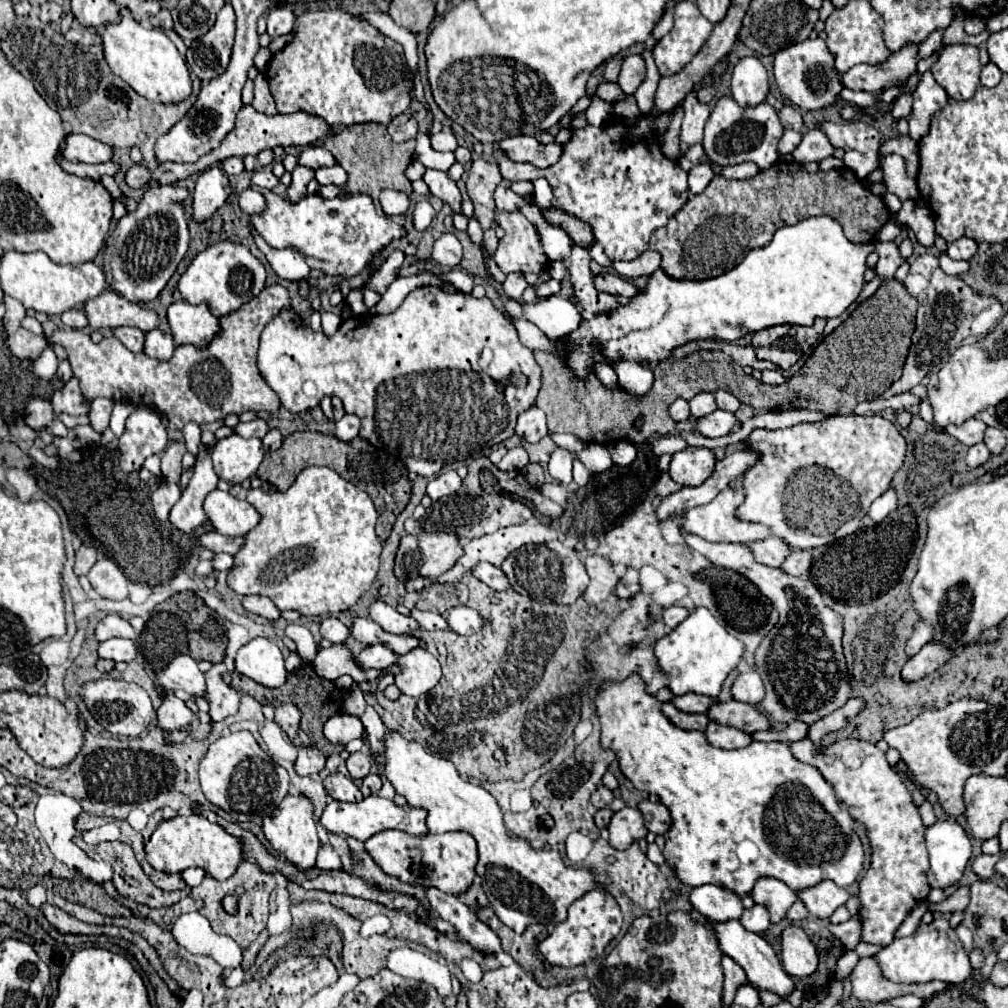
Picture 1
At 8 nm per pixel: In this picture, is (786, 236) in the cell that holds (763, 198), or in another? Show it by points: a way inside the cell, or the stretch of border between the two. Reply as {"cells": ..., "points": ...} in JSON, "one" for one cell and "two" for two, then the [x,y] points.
{"cells":"two","points":[[761,248],[768,245],[768,242],[771,242],[772,234],[775,234],[777,229],[794,225],[796,222],[808,218]]}

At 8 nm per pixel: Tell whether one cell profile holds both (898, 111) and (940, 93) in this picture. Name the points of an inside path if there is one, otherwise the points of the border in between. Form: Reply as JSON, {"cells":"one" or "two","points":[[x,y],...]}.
{"cells":"two","points":[[907,120],[909,120],[909,118],[911,117],[911,113],[913,111],[914,100],[912,94]]}

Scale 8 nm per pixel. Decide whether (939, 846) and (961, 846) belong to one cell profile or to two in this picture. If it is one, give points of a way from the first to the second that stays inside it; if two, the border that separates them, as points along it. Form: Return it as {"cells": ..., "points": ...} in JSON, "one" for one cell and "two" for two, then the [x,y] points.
{"cells":"one","points":[[950,844]]}

